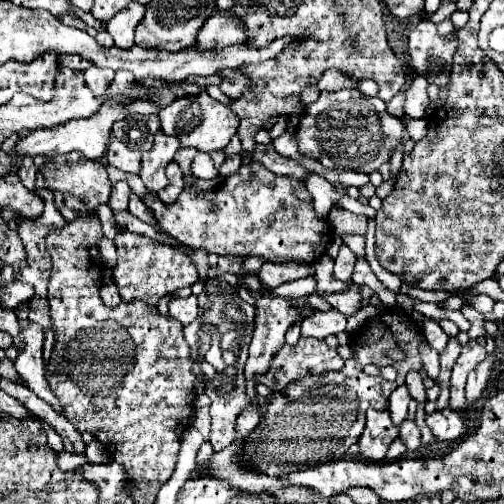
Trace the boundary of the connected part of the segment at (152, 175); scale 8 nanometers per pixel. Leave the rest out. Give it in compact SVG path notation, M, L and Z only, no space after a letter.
M157 133L155 135L155 145L151 151L143 153L143 161L141 161L141 173L139 177L143 179L145 187L151 193L159 193L163 189L163 185L167 183L165 177L165 167L173 161L175 151L179 149L179 141L177 137L169 137L165 133Z

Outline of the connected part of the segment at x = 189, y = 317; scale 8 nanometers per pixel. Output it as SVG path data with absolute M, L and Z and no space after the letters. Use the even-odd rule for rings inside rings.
M191 295L187 299L171 299L169 303L169 313L175 317L181 325L189 325L197 319L199 307L197 307L197 297Z

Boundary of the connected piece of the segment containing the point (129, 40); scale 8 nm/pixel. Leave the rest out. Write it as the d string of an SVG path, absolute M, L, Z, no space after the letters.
M129 3L123 11L119 11L115 17L111 17L105 25L105 29L109 31L109 35L113 37L115 45L121 49L129 49L135 45L133 41L133 33L135 27L139 25L139 21L145 15L145 5L141 3Z

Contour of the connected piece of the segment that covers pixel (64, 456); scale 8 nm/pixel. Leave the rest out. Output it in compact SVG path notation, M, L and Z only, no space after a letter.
M67 451L57 453L57 463L63 471L73 471L73 469L81 469L85 465L89 465L91 461L87 459L87 455L71 455Z

